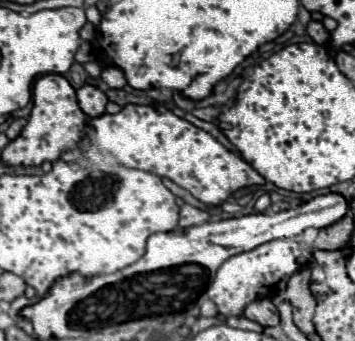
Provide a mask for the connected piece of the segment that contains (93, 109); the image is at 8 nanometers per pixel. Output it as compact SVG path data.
M91 84L81 86L77 90L77 100L79 100L81 110L89 116L101 116L105 112L107 96L99 86L91 86Z

